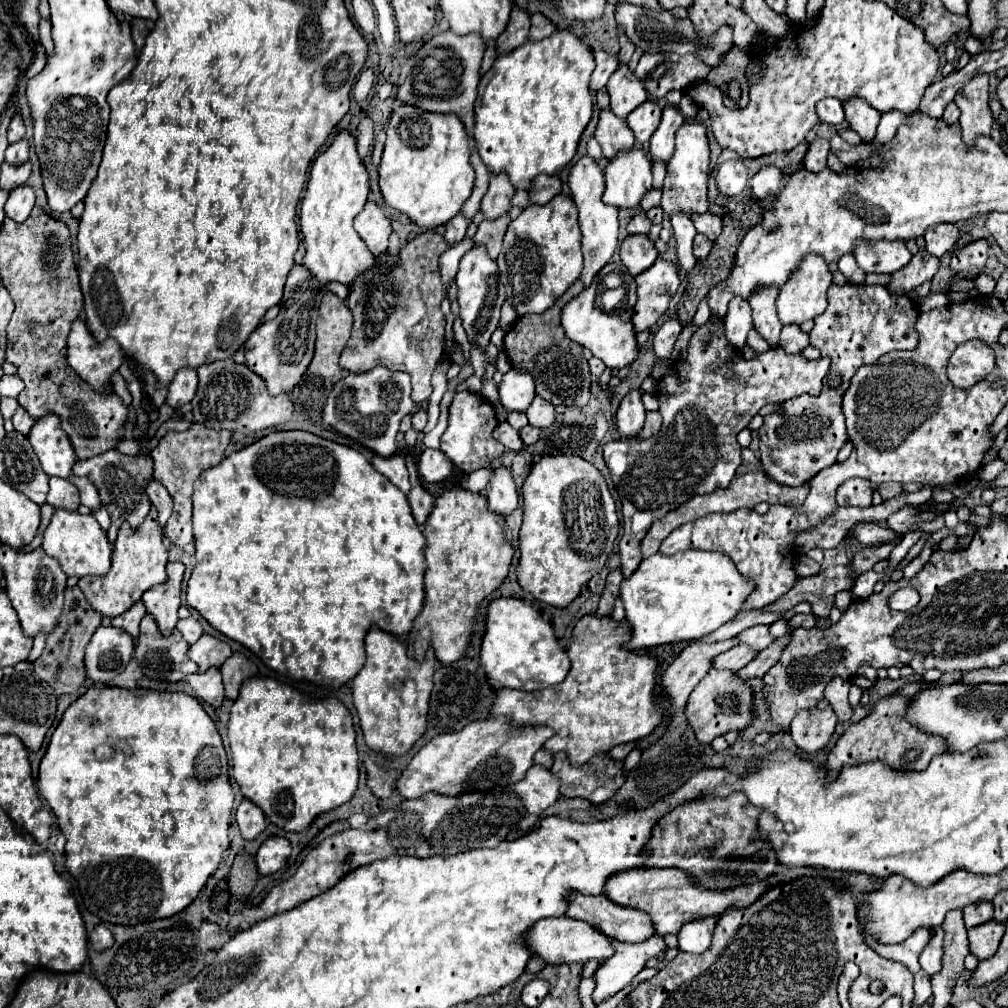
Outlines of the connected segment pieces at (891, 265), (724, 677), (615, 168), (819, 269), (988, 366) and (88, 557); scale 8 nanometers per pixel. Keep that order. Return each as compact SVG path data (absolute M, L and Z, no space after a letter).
M859 240L853 248L853 256L865 272L889 272L889 274L901 270L911 260L911 252L907 250L903 240L893 242Z
M711 668L707 676L697 684L697 688L691 692L687 702L687 720L691 728L695 730L695 736L701 744L711 744L717 736L727 734L729 730L741 732L749 728L753 720L753 690L747 682L737 678L731 670L717 670Z
M639 148L617 152L605 164L603 202L617 208L635 208L651 188L651 162Z
M807 254L789 280L781 286L781 292L777 296L777 312L783 324L801 324L805 320L813 320L827 308L827 290L833 282L833 274L829 270L829 264L819 254Z
M969 340L961 344L949 360L947 376L955 386L973 386L981 382L993 370L993 352L987 344L979 340Z
M55 510L49 528L45 530L45 538L43 538L43 550L55 558L61 566L61 570L67 576L105 576L111 568L111 544L107 540L105 530L99 526L99 522L87 514L79 514L79 512L61 512Z

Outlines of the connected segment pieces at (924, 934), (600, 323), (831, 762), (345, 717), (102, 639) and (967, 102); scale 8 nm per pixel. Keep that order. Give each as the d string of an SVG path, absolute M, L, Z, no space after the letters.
M917 928L917 932L913 932L913 936L909 936L909 940L903 940L901 944L881 944L875 936L865 934L865 944L869 944L879 956L905 964L913 974L921 970L919 954L929 944L929 940L931 928Z
M605 266L593 280L593 284L589 288L585 288L577 300L569 302L565 308L563 308L563 316L561 316L561 324L565 328L565 334L581 344L583 348L589 348L593 352L593 356L601 358L605 362L607 368L611 370L621 370L625 366L631 366L635 360L637 360L637 354L639 354L639 344L637 344L637 338L635 338L635 328L633 328L633 322L631 322L631 316L633 316L633 300L635 300L635 284L633 280L629 280L629 302L625 304L623 310L619 312L605 312L601 308L601 294L605 290L605 278L607 278L607 270L609 266Z
M891 694L885 698L879 698L873 712L863 718L861 722L849 726L849 730L837 740L835 748L829 752L827 780L835 780L835 774L849 764L863 764L871 760L881 760L889 764L891 768L905 768L905 770L925 770L933 756L943 752L947 748L945 738L937 734L927 734L913 726L909 720L905 720L909 706L909 698Z
M253 678L241 686L229 718L233 776L247 800L257 804L271 824L285 832L303 832L313 820L349 802L357 790L357 744L349 710L337 700L311 702L291 686L273 678Z
M99 626L85 648L87 678L97 684L113 680L127 668L133 648L133 638L127 632L113 626Z
M977 74L955 96L955 102L961 110L959 124L963 130L965 144L973 144L979 134L991 134L993 114L987 104L987 88L989 74Z

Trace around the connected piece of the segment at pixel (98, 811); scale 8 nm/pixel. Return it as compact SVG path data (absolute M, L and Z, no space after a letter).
M89 688L79 700L75 700L55 728L47 752L39 766L37 778L39 794L47 800L47 806L57 816L57 824L67 838L65 842L65 866L79 882L83 904L89 912L101 920L121 926L135 926L169 918L185 910L197 894L203 890L207 878L217 870L223 860L223 852L229 848L229 816L233 806L233 788L229 784L229 764L221 742L221 736L203 710L203 706L185 692L153 692L153 690L123 690L123 688Z

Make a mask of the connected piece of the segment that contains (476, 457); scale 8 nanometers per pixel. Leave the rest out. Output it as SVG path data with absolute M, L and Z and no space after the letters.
M461 390L455 394L449 406L449 428L441 438L441 452L449 456L449 460L465 474L471 474L479 468L487 468L495 458L499 458L505 448L493 440L493 430L497 426L495 408L479 394L469 390Z

